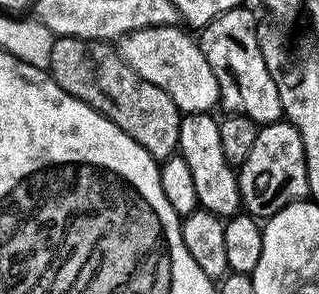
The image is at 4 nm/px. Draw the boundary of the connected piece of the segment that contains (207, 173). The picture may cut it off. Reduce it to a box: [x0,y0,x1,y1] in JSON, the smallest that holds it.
[178,112,240,216]

